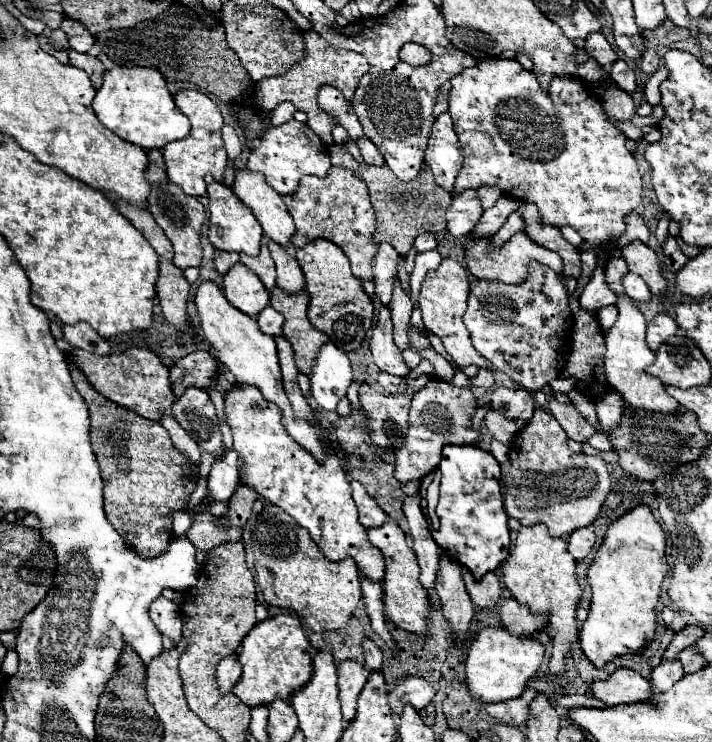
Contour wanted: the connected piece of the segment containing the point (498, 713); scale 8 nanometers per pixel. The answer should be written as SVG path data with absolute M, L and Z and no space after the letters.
M524 690L522 696L514 698L514 700L506 700L506 702L494 702L494 704L486 704L486 712L496 718L498 722L510 722L516 726L522 726L528 720L528 702L532 702L532 698L536 698L536 690Z

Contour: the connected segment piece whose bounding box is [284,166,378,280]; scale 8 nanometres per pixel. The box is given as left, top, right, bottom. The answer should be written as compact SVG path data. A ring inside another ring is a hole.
M332 166L324 178L304 176L296 188L296 194L284 196L284 204L288 206L288 212L296 224L296 234L292 236L292 244L296 248L304 248L310 240L326 238L344 250L356 278L374 280L372 260L376 256L378 242L374 242L372 234L376 230L376 218L368 198L366 182L362 178L352 174L348 168Z

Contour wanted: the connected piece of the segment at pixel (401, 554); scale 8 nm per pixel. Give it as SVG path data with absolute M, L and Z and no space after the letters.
M384 524L378 528L368 530L368 540L384 554L386 560L386 576L384 576L384 608L388 618L402 630L422 634L426 630L426 620L430 614L430 600L422 584L418 582L420 568L416 562L414 552L408 548L404 532L396 524Z

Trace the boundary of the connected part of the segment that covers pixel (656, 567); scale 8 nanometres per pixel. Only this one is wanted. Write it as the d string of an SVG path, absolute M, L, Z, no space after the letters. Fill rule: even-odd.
M638 506L610 524L588 570L592 604L578 640L586 658L602 668L610 660L642 650L656 634L656 604L666 578L666 534L648 506Z

